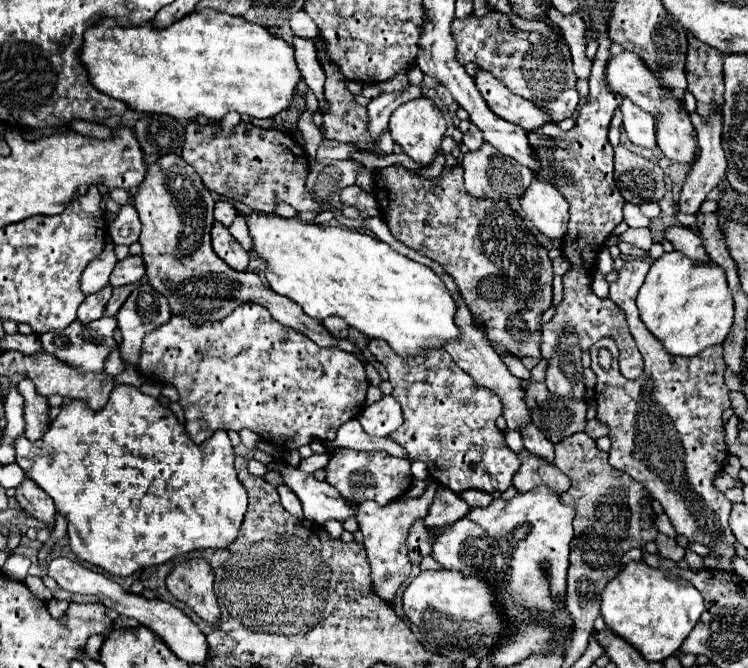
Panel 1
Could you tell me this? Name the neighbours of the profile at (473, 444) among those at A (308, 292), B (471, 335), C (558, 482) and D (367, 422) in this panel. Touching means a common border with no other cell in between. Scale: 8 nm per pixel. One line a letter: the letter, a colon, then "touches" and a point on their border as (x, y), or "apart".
A: touches (400, 355)
B: touches (475, 381)
C: touches (518, 469)
D: touches (401, 411)

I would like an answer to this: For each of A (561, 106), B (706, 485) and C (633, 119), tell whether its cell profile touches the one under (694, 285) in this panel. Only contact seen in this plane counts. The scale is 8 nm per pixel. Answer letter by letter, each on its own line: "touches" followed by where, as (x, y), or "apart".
A: apart
B: touches (654, 335)
C: apart

